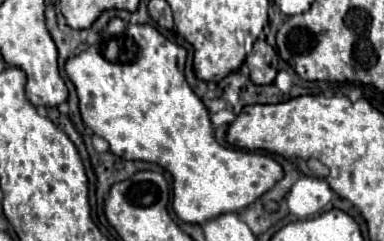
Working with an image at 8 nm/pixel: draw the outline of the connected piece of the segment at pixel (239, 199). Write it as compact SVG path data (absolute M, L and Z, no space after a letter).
M111 18L101 36L103 40L115 38L119 42L123 50L123 62L107 60L103 48L95 44L89 44L83 52L69 56L65 62L65 72L75 84L79 96L79 114L93 134L107 140L109 152L115 156L123 160L153 162L171 174L173 210L183 222L203 224L219 214L239 212L283 178L281 166L271 156L223 148L213 138L209 112L185 80L185 52L177 44L169 42L149 24L129 24L121 18Z

